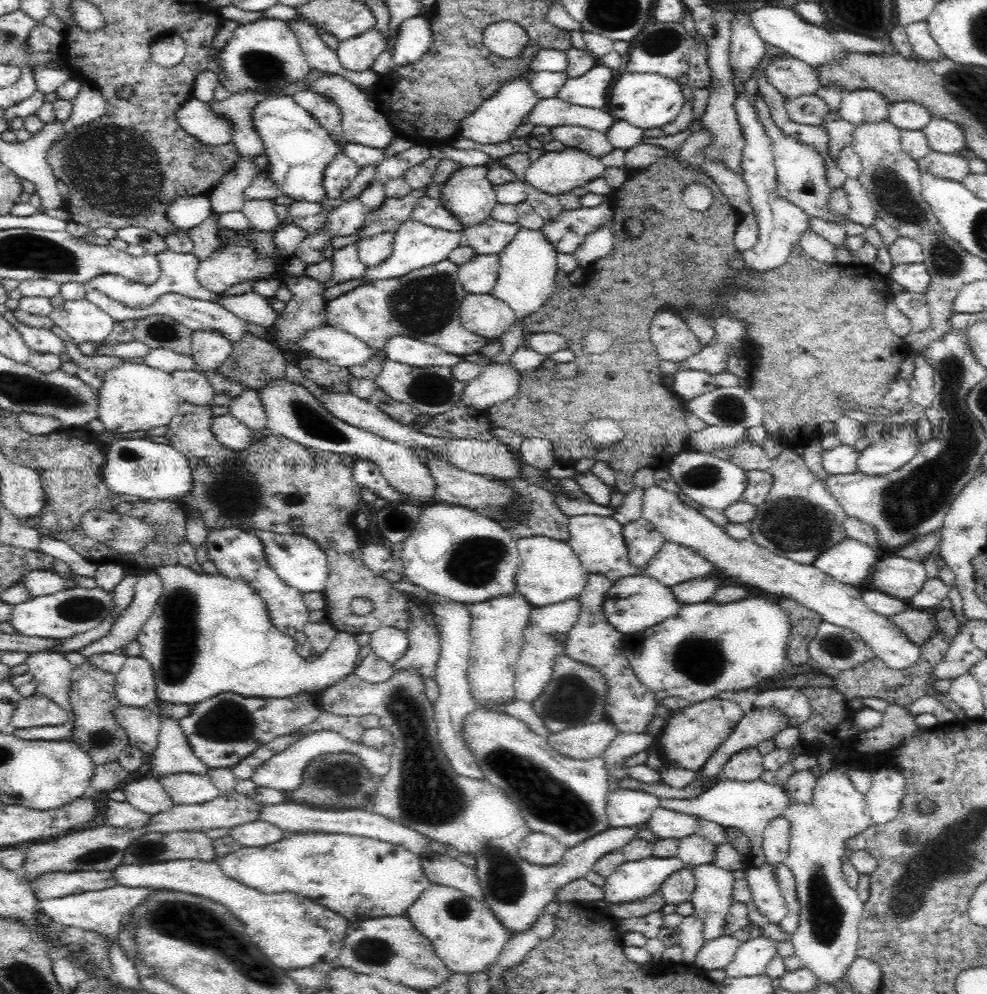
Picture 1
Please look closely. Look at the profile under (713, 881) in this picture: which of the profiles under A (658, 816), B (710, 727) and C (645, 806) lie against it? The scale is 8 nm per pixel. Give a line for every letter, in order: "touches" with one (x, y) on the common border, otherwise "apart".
A: apart
B: apart
C: apart

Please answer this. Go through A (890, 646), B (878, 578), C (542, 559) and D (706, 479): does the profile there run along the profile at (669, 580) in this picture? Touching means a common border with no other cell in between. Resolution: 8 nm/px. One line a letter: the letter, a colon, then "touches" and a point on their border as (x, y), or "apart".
A: touches (695, 552)
B: apart
C: apart
D: apart

